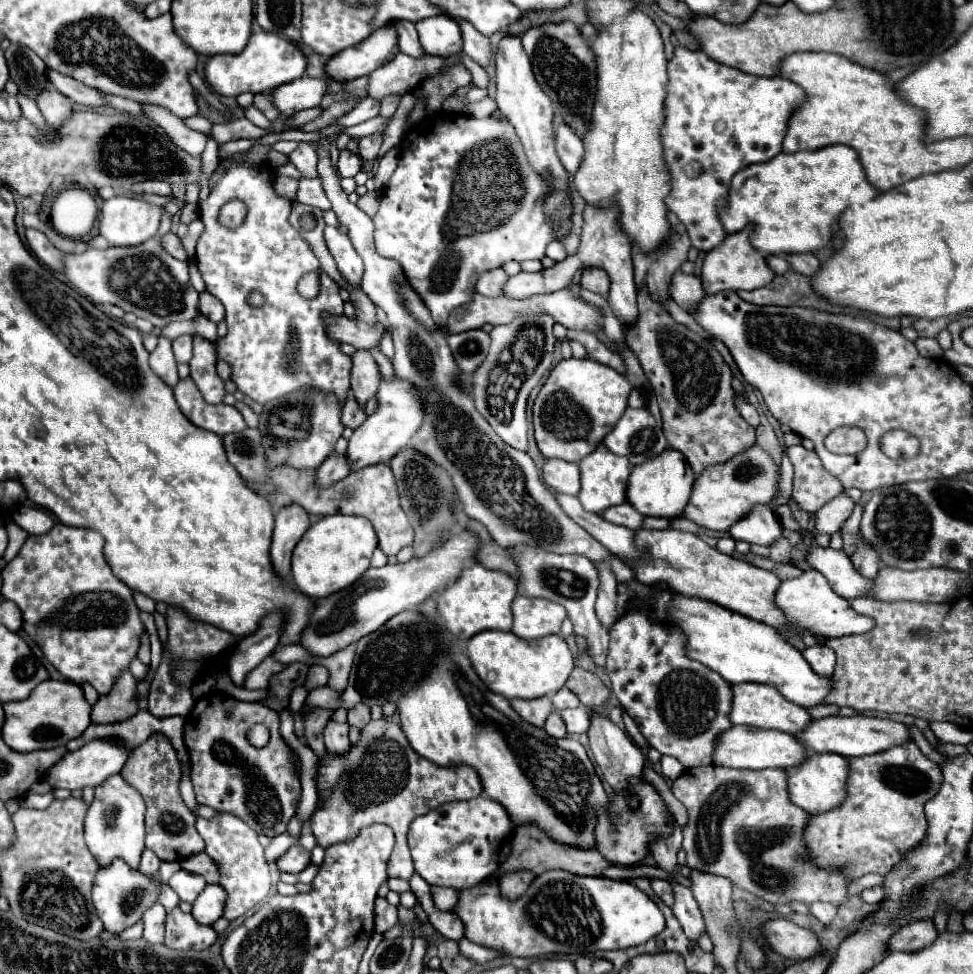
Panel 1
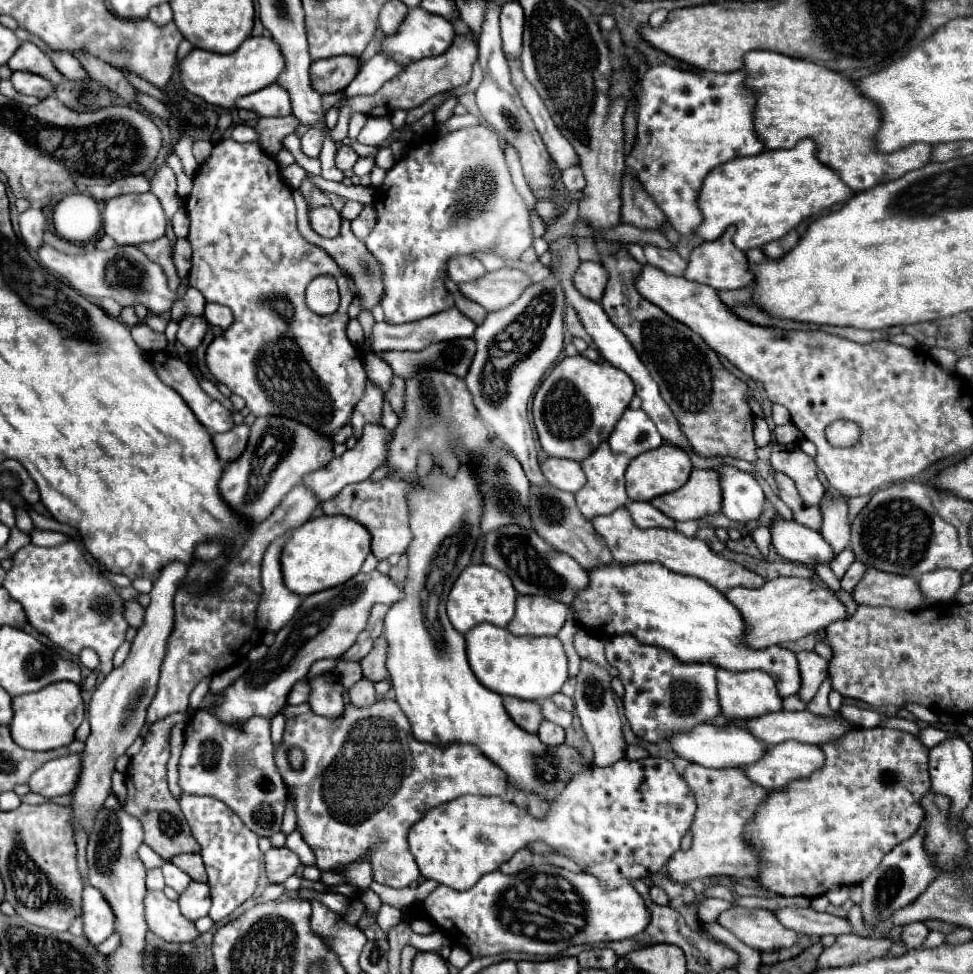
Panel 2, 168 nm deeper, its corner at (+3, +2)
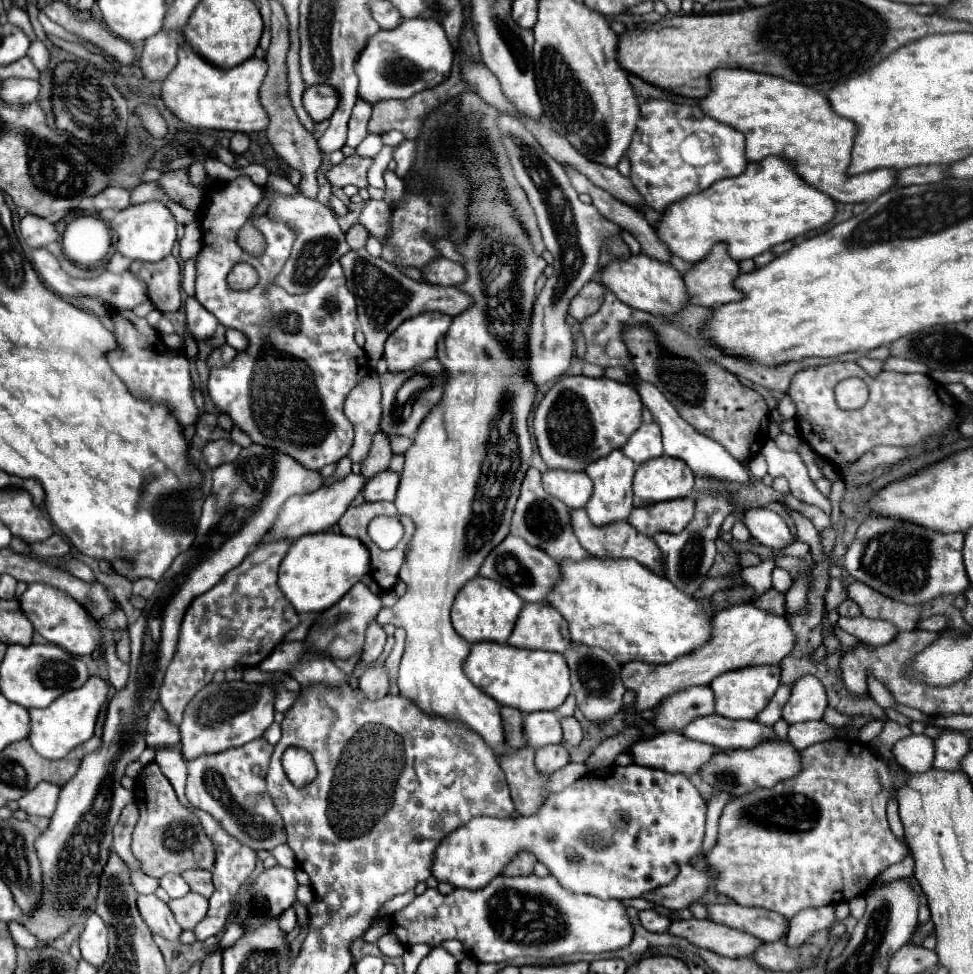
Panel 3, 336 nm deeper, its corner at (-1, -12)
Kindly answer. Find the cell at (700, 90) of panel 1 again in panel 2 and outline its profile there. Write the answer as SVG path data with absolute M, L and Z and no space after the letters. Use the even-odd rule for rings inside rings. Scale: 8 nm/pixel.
M661 64L649 68L641 78L639 92L639 122L637 122L637 142L633 152L627 156L627 166L633 168L655 204L665 212L671 226L681 236L693 236L701 224L701 210L697 206L697 196L705 176L735 158L755 156L765 152L763 140L755 134L753 114L755 114L755 92L745 88L747 72L735 70L727 74L719 72L693 72L681 70L677 66Z

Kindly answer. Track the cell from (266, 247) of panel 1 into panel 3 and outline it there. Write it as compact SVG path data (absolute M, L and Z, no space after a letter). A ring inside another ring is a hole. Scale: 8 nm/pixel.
M239 176L239 178L231 180L231 182L227 182L223 188L213 188L213 190L209 192L209 196L207 196L207 204L203 206L201 228L205 230L205 238L203 238L203 246L205 246L205 248L199 252L199 258L197 258L197 292L195 292L195 298L197 298L211 314L215 314L215 318L217 318L223 326L235 328L235 330L243 332L243 334L249 338L249 348L247 348L245 352L239 352L239 356L237 356L231 364L227 364L225 368L215 368L215 370L211 370L207 390L209 390L209 396L211 396L213 404L217 406L217 410L223 412L223 414L227 414L227 416L231 418L233 426L237 426L241 432L245 432L245 434L251 438L253 444L263 444L263 446L267 446L267 448L275 448L275 450L279 450L279 452L287 452L287 456L293 456L295 460L299 460L299 464L303 464L307 470L321 470L321 468L327 466L327 464L339 462L339 460L345 458L345 456L349 454L349 450L351 450L351 444L353 444L353 428L351 428L351 422L347 420L347 416L343 414L343 402L345 402L345 398L347 398L347 392L351 392L351 388L355 388L355 384L359 384L359 380L369 372L367 354L365 354L363 348L359 348L359 346L355 344L355 322L357 322L355 296L353 296L353 294L349 292L349 288L345 286L345 274L343 274L343 268L341 268L339 262L333 262L333 264L329 266L325 278L319 280L311 290L307 290L307 292L303 292L303 294L293 296L293 294L285 292L281 286L277 286L277 284L275 284L275 278L277 278L277 274L281 272L283 264L287 262L287 258L289 258L289 254L291 254L291 246L293 246L293 240L295 240L295 232L293 232L291 228L287 228L287 224L277 224L277 222L271 222L271 220L265 218L265 216L259 216L259 218L255 218L255 228L257 228L257 230L263 234L263 238L265 238L265 250L263 250L263 254L261 254L261 256L251 256L249 252L245 252L245 250L237 244L237 232L239 232L239 230L243 228L243 224L249 220L251 210L253 210L259 202L261 202L261 188L259 188L249 176ZM239 262L251 264L251 266L257 270L257 274L259 274L259 282L257 282L251 290L245 290L245 292L235 292L235 290L231 290L231 288L227 286L227 274L229 274L229 270L231 270L235 264L239 264Z

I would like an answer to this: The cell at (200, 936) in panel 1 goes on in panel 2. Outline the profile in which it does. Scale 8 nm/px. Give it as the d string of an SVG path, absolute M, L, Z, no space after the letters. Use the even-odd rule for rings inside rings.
M147 890L145 916L149 930L167 942L193 942L199 938L199 930L187 918L183 918L179 904L169 900L163 892Z

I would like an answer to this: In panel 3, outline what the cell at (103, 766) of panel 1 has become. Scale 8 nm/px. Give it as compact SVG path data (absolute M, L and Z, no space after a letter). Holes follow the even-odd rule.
M43 782L35 790L27 792L17 800L19 808L25 810L29 816L51 816L55 812L55 804L59 798L59 786Z

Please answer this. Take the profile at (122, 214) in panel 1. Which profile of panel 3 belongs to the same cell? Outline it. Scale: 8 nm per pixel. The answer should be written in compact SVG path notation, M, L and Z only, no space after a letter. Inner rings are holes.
M151 200L145 204L137 204L137 206L129 206L125 210L119 210L115 214L115 218L109 222L109 226L117 236L117 244L115 244L117 252L129 260L159 262L171 254L173 244L177 240L175 218L169 212L169 208L159 200Z

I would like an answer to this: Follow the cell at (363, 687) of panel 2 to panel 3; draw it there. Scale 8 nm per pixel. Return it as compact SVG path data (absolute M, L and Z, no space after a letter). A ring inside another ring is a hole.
M375 666L375 668L365 670L363 676L359 678L359 688L371 700L383 698L389 692L389 674L387 674L387 668L385 666Z

